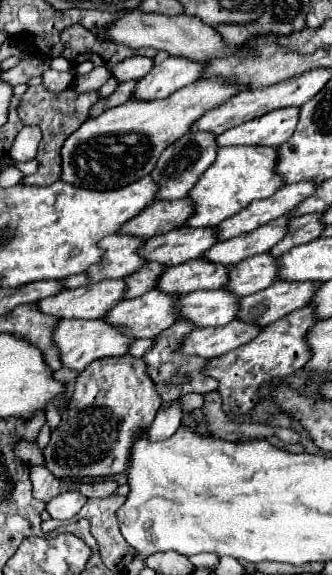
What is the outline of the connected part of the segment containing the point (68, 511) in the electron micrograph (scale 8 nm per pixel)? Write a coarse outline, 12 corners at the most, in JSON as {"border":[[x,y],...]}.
{"border":[[65,492],[47,504],[55,520],[71,520],[87,498]]}

